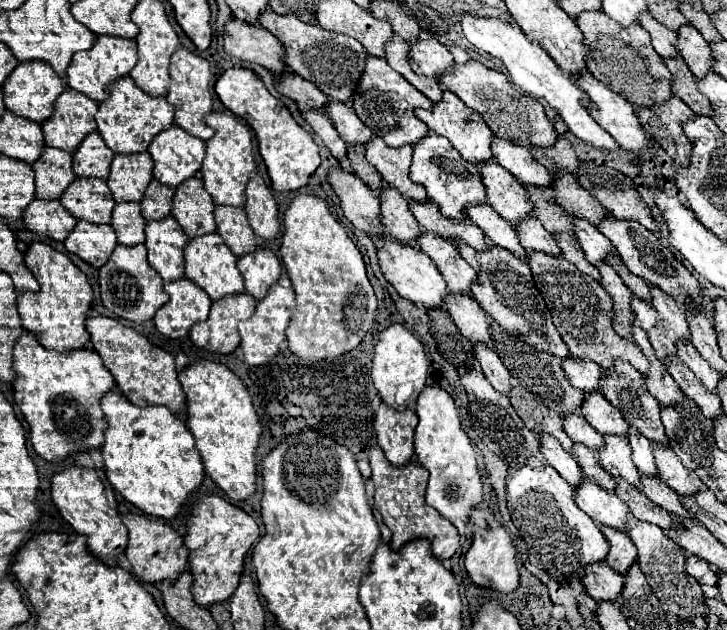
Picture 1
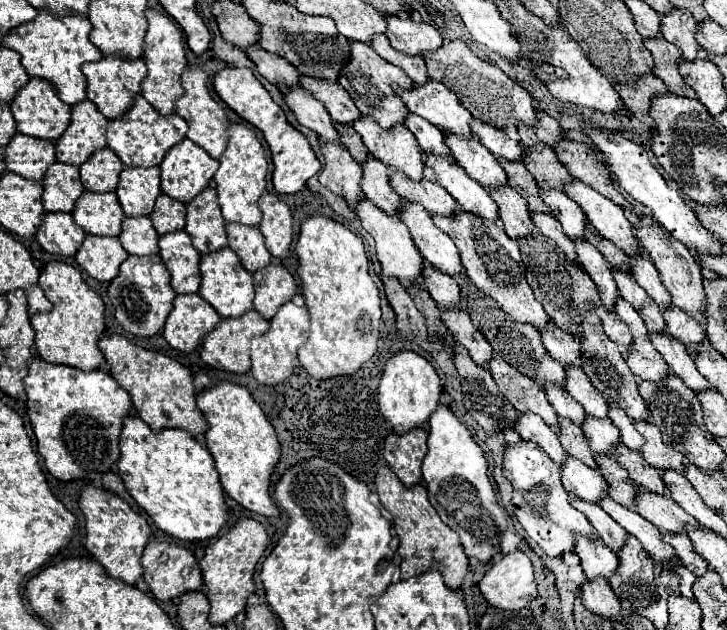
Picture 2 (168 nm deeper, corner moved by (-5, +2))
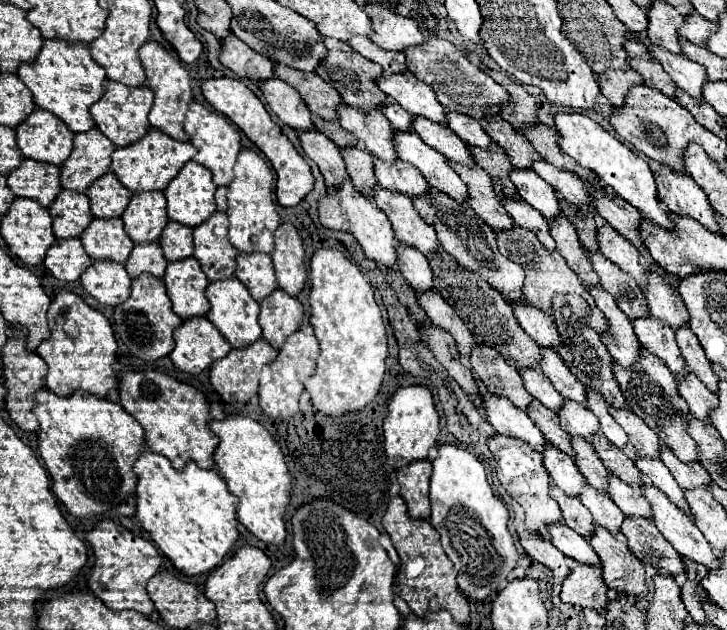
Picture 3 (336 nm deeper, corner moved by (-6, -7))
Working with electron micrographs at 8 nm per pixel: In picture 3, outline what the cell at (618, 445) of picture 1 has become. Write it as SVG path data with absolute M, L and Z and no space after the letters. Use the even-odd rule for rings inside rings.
M566 399L564 407L560 407L560 411L556 413L560 419L560 427L570 435L578 435L588 441L594 433L598 433L598 419L596 415L592 415L592 411L586 409L586 405Z

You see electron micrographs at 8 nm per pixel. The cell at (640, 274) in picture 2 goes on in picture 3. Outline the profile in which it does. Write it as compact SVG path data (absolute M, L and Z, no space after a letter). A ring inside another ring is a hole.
M608 223L598 227L598 247L600 251L618 267L622 267L628 275L632 275L640 285L644 285L646 281L646 269L640 263L640 251L638 247L624 239L624 235L620 235L616 229L612 229Z

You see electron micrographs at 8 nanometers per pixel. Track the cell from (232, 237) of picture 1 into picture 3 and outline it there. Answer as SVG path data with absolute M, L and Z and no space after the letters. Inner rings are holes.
M240 253L236 277L246 285L246 289L258 303L266 299L274 289L278 289L272 259L270 255L264 253L252 253L252 255Z

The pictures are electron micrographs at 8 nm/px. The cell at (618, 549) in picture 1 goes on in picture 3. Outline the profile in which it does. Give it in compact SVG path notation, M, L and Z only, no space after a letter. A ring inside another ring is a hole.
M552 485L552 491L550 491L552 499L558 503L560 511L562 511L562 517L564 517L564 523L574 529L576 533L580 533L582 537L588 537L592 531L594 531L594 521L592 521L592 515L588 513L588 509L580 503L578 497L572 497L572 495L566 495L564 491L560 491L560 487Z

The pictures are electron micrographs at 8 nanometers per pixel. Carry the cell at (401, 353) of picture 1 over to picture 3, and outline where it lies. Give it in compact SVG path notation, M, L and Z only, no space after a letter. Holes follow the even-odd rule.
M420 385L398 389L388 403L388 417L384 419L384 451L390 465L394 469L400 469L412 461L426 459L430 447L436 447L438 435L440 435L438 413L434 409L430 389Z

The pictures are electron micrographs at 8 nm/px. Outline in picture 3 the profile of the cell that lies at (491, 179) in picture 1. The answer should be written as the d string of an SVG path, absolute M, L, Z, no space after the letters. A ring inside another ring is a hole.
M412 115L412 129L424 143L434 147L446 159L450 159L454 163L472 165L472 167L476 165L472 161L468 145L454 131L450 131L446 125L432 123L430 119L420 119L420 115Z

